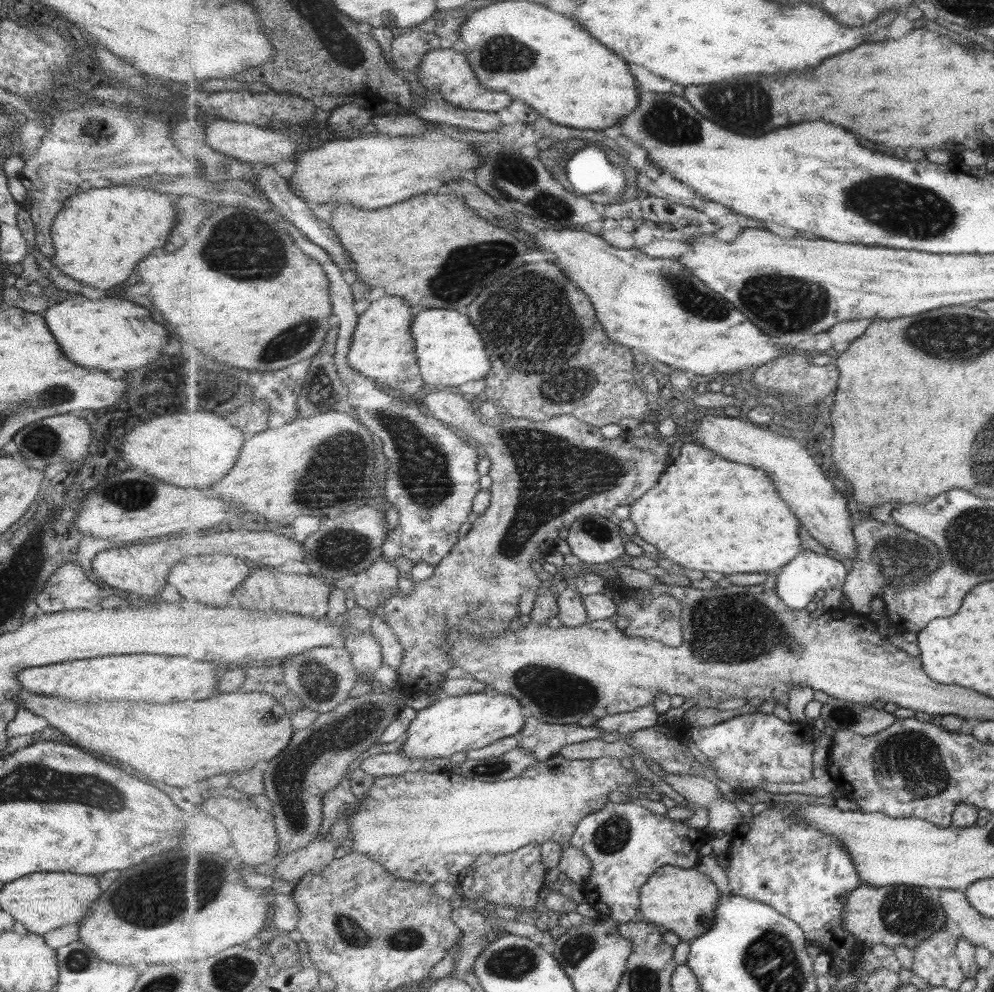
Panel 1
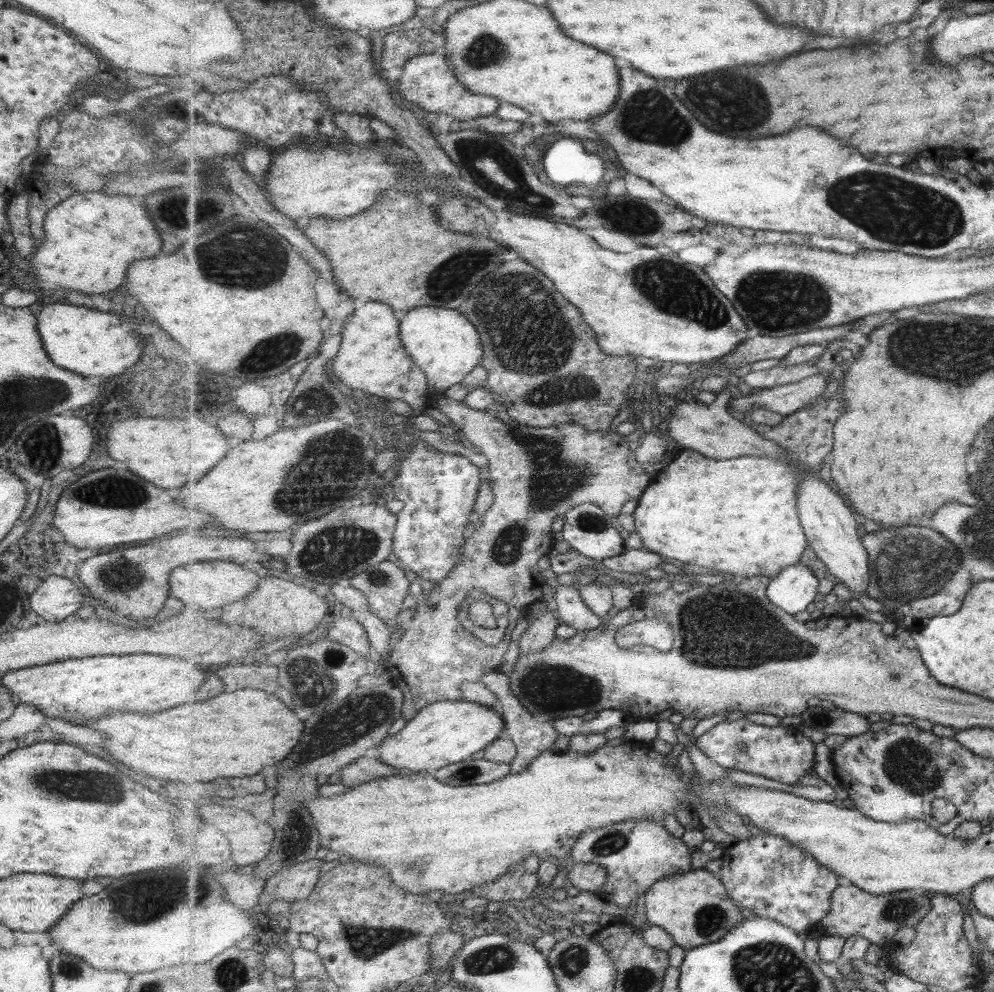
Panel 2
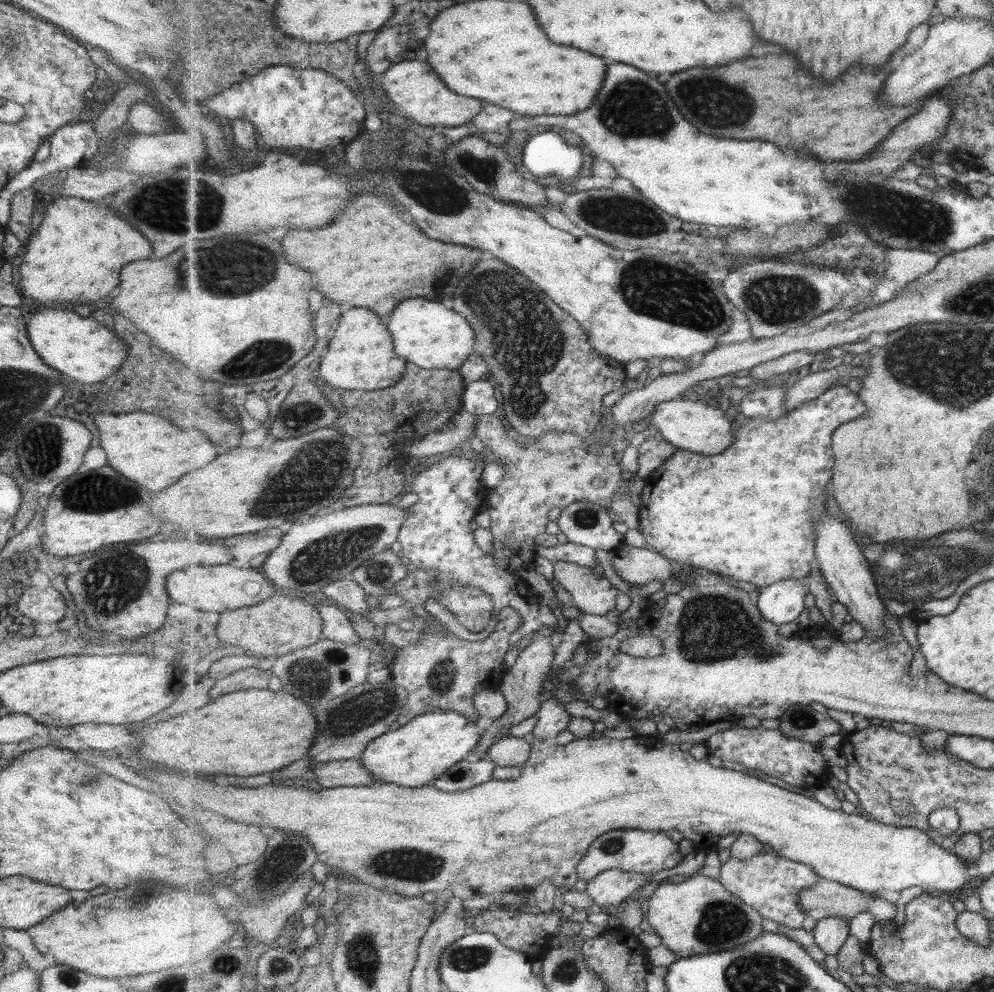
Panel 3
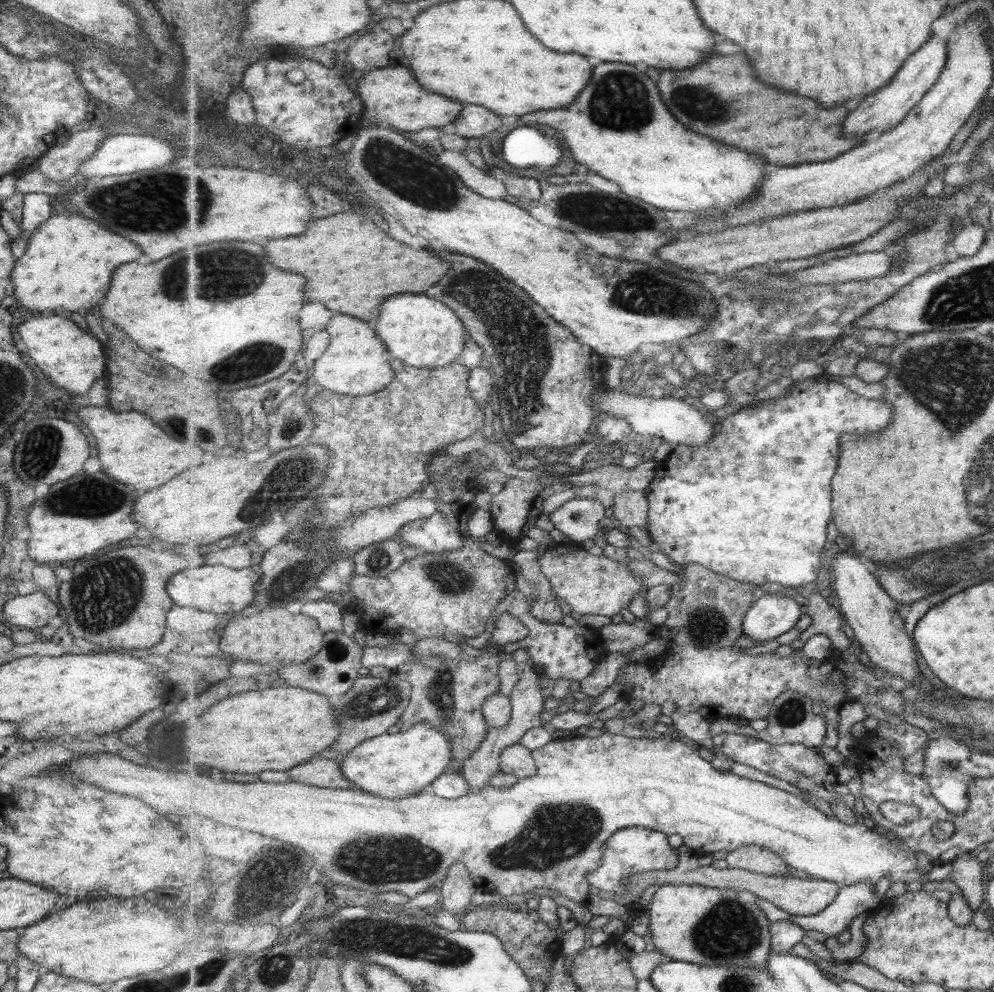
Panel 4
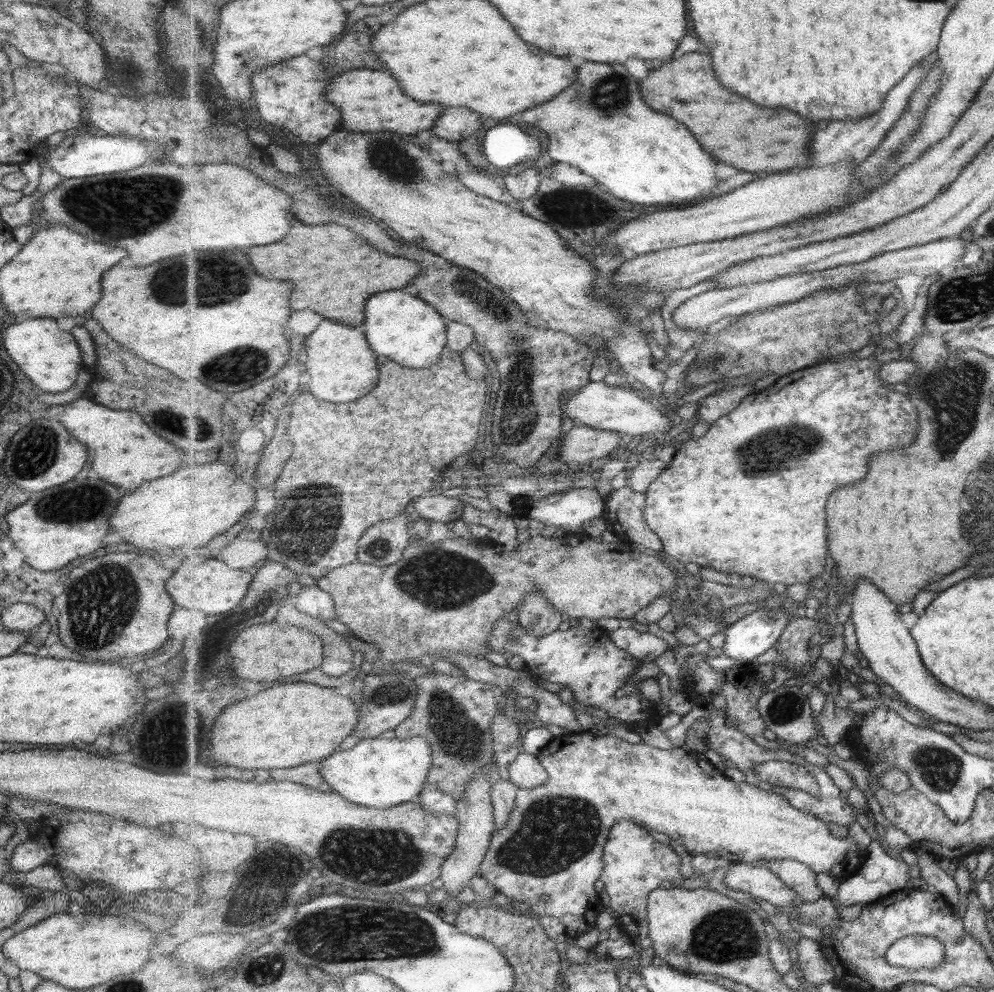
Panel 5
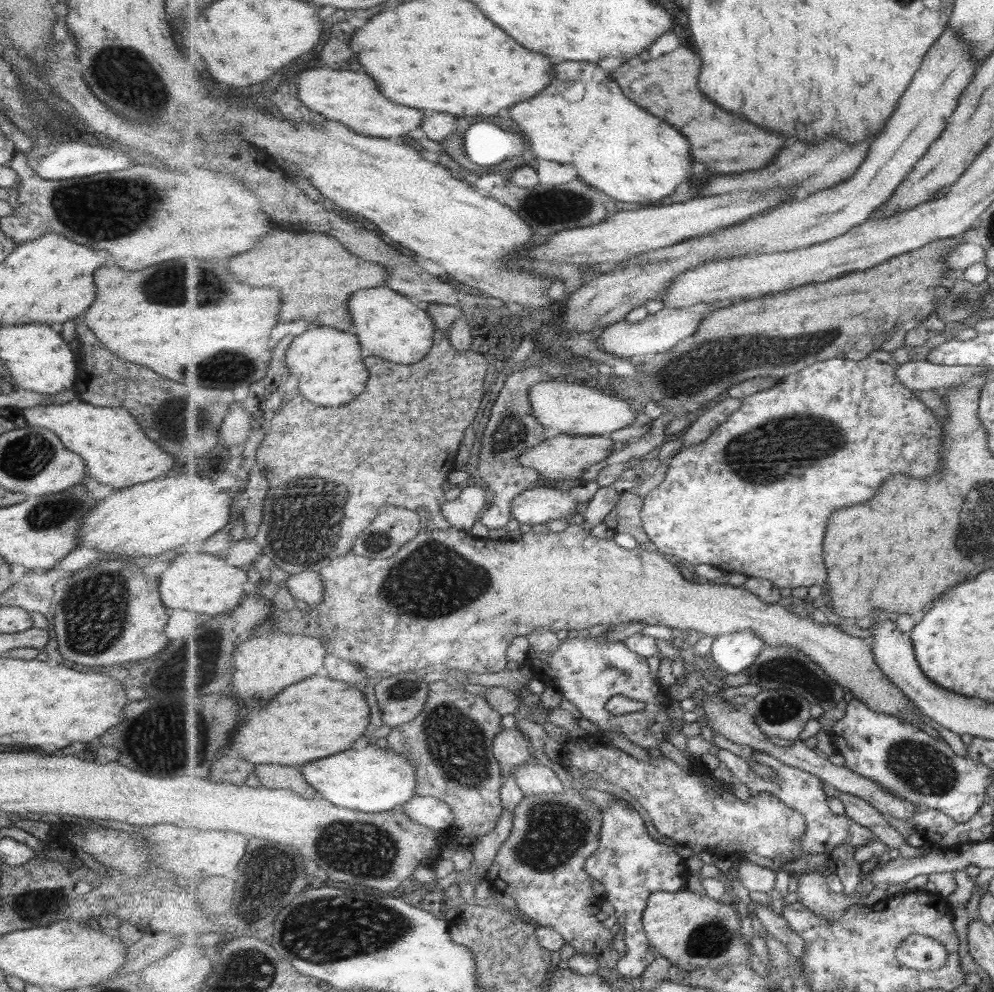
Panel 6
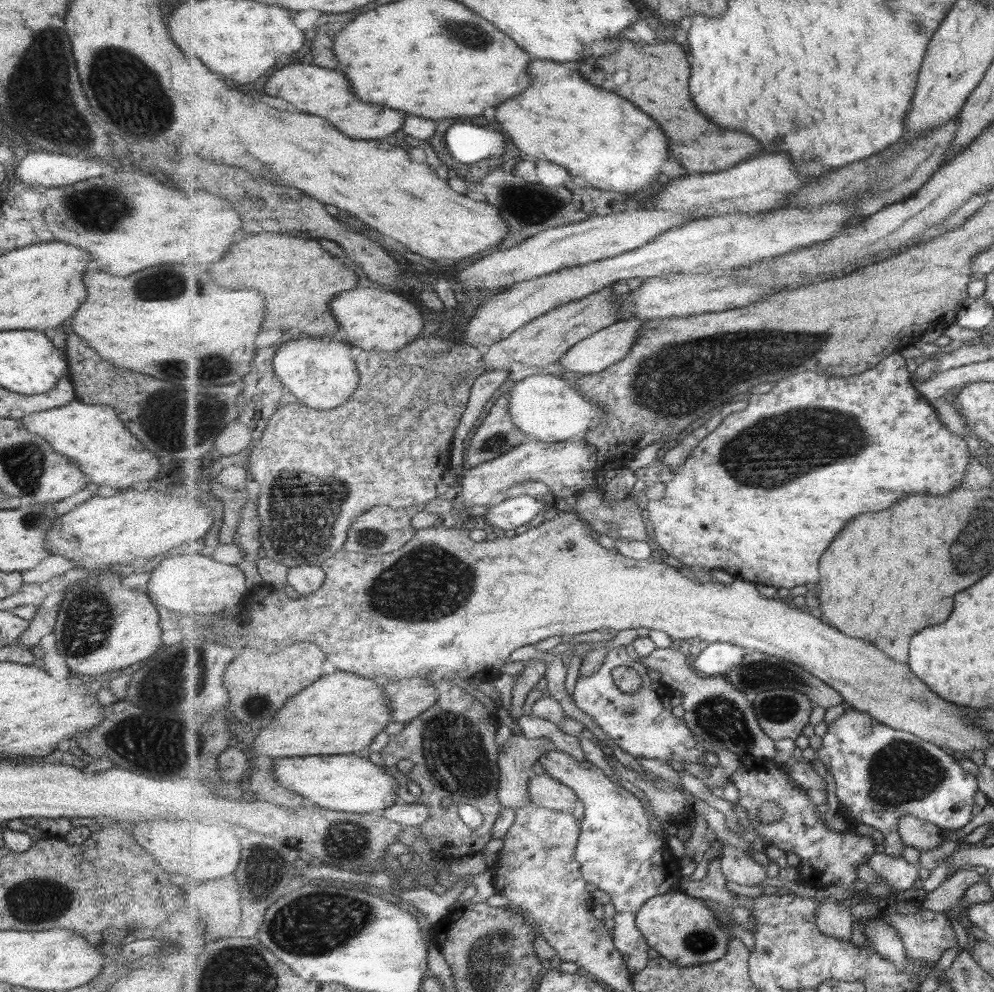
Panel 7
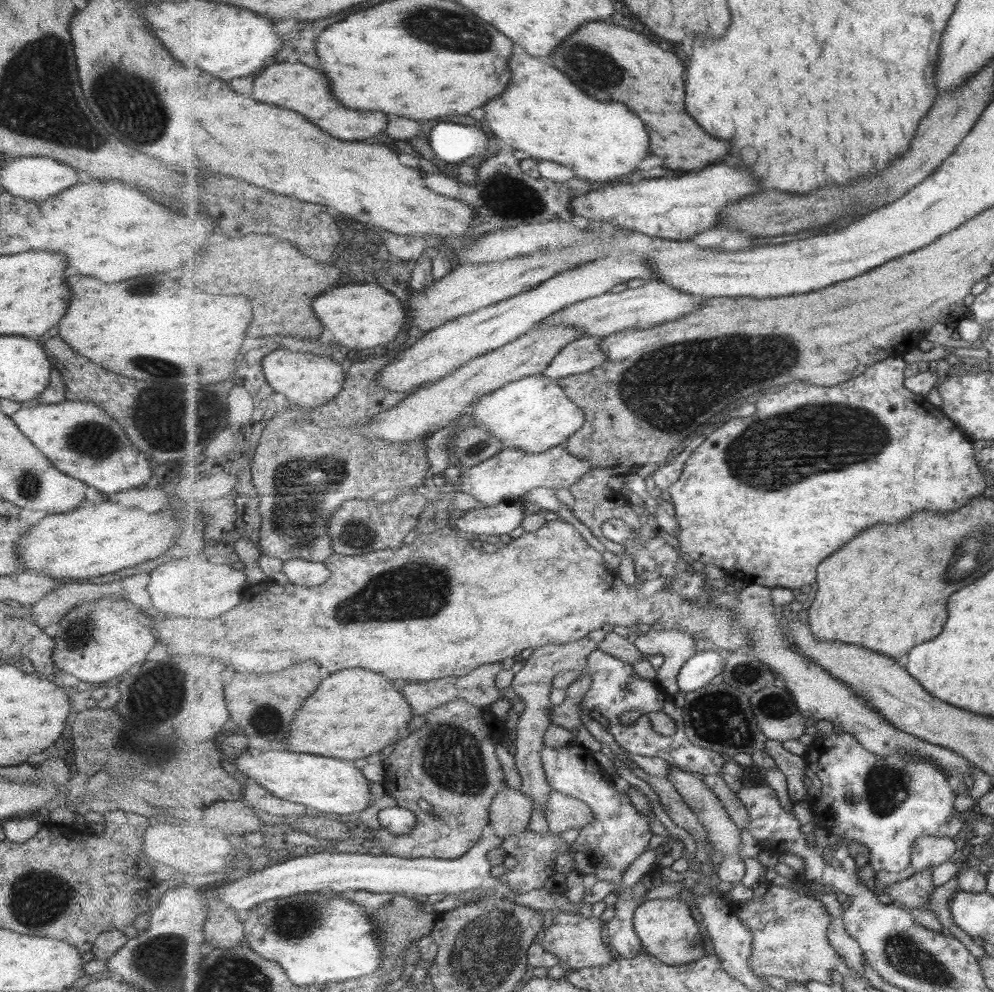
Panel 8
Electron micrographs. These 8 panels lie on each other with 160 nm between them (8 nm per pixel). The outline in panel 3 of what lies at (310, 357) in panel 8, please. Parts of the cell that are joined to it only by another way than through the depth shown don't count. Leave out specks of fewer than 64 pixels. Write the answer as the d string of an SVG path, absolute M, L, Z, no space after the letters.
M353 307L341 314L338 326L334 328L336 330L333 330L333 336L329 340L329 344L327 344L327 352L321 358L319 371L316 375L326 381L331 387L334 387L328 388L329 390L341 390L341 388L347 388L346 391L388 389L405 378L408 362L396 353L391 331L375 312L365 310L365 308Z

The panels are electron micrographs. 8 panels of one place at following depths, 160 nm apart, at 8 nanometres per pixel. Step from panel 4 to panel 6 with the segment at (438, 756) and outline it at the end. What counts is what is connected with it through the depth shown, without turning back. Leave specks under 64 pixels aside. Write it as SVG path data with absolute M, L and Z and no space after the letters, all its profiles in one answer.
M360 744L359 747L331 756L317 759L300 766L304 779L312 784L322 797L330 800L335 806L350 808L369 813L385 812L409 802L416 795L417 769L406 756L397 754L388 747L379 748L373 744Z

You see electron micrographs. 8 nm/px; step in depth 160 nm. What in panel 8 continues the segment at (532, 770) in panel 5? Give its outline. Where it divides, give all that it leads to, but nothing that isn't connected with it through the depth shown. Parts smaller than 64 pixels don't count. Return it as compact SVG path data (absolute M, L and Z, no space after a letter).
M552 789L545 818L549 831L555 834L578 829L579 832L596 820L596 814L588 803Z

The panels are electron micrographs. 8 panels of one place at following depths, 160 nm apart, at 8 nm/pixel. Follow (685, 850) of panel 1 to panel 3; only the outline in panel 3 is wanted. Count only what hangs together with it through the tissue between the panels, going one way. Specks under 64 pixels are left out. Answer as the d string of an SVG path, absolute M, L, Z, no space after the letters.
M639 829L612 830L609 834L597 839L597 844L591 844L589 851L583 855L583 861L577 867L578 878L582 883L595 879L597 875L612 869L618 869L629 874L657 874L669 868L679 866L685 860L685 850L681 850L681 842L673 842L673 834L665 831L646 831Z

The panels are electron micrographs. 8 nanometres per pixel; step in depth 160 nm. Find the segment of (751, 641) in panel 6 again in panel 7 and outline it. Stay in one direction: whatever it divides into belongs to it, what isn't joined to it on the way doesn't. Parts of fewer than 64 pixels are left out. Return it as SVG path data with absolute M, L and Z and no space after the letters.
M714 643L705 645L696 658L694 658L695 671L702 676L713 676L733 670L749 652L741 646L731 643Z

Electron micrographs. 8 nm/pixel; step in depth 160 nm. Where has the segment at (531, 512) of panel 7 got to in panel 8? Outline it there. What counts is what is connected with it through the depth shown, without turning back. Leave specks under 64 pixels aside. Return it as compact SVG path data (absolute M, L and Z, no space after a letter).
M521 500L472 509L458 519L455 531L473 533L476 537L490 540L495 540L501 534L511 534L525 520L523 503Z

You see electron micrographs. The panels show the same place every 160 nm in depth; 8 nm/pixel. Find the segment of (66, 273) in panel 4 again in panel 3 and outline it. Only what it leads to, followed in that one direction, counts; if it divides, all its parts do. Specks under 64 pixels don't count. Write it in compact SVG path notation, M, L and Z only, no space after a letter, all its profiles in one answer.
M57 196L53 198L44 208L43 218L41 219L39 226L32 231L33 232L31 232L27 240L25 240L24 245L26 250L21 258L21 263L18 266L20 280L17 284L17 289L20 294L23 294L23 296L33 298L33 300L45 304L47 308L53 308L53 306L49 306L49 304L89 304L89 302L99 300L101 296L105 296L109 290L113 290L113 288L117 286L117 282L119 282L117 276L119 276L119 270L121 270L123 264L127 264L127 262L135 262L135 260L145 260L145 258L151 254L151 246L149 246L149 242L147 242L145 238L141 238L141 234L137 234L137 232L135 232L133 228L129 228L125 222L121 222L119 218L115 218L111 210L107 210L107 208L99 208L99 206L95 206L95 202L83 202L80 198L69 196Z

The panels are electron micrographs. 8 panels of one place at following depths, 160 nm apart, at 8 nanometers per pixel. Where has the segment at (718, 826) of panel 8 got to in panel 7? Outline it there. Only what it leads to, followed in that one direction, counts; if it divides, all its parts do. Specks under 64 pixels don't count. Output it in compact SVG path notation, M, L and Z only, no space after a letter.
M724 843L722 848L720 864L726 880L738 885L757 886L767 878L767 872L761 864L757 864L745 851L728 843Z

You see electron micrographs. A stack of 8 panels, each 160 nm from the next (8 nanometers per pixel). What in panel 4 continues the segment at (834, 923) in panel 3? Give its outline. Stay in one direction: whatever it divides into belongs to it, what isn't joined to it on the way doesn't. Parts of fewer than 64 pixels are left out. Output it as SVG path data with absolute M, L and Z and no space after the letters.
M857 882L840 888L835 902L818 914L798 916L790 915L789 921L799 924L804 930L822 932L826 937L839 936L853 920L866 911L881 906L885 896L874 894L871 882Z

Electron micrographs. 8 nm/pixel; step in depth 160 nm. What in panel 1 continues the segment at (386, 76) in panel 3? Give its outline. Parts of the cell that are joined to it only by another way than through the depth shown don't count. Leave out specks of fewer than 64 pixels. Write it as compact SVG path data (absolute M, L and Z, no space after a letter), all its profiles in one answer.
M461 47L430 50L423 57L417 73L418 80L425 89L430 86L436 87L441 98L467 110L495 113L503 110L503 108L508 109L515 100L513 96L506 92L485 88L477 78L476 72Z

